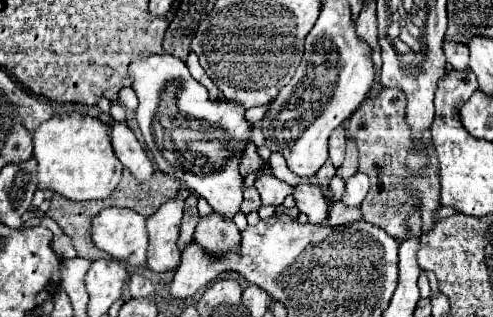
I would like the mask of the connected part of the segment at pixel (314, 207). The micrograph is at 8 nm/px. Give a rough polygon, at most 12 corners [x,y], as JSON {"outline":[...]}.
{"outline":[[297,184],[293,198],[311,224],[323,224],[329,206],[319,186]]}

